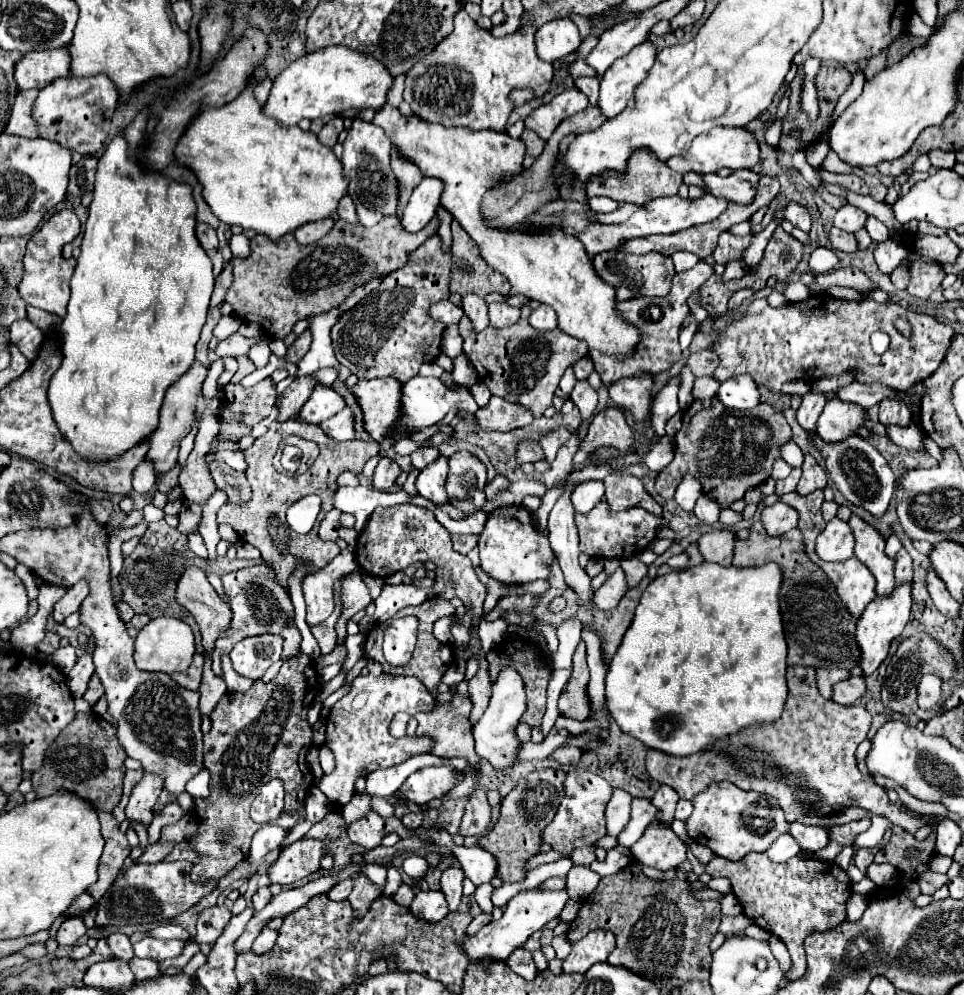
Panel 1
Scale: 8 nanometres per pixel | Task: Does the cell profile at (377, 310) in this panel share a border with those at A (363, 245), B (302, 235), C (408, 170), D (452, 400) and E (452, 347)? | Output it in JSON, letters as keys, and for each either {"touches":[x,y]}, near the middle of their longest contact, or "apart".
{"A":{"touches":[410,254]},"B":"apart","C":"apart","D":{"touches":[410,378]},"E":{"touches":[442,338]}}

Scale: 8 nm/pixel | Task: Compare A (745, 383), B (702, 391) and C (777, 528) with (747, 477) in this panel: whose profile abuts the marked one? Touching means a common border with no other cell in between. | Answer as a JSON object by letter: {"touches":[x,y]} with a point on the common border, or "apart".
{"A":{"touches":[735,408]},"B":{"touches":[705,399]},"C":"apart"}

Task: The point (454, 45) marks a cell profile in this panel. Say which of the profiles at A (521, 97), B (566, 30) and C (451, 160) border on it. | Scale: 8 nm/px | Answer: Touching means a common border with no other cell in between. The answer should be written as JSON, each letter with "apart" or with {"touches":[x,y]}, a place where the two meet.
{"A":{"touches":[520,87]},"B":{"touches":[536,52]},"C":{"touches":[457,126]}}

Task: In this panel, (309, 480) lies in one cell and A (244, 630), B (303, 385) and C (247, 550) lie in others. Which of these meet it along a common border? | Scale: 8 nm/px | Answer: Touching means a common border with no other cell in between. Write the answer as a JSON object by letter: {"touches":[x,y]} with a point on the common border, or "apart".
{"A":{"touches":[276,577]},"B":{"touches":[284,420]},"C":{"touches":[252,545]}}

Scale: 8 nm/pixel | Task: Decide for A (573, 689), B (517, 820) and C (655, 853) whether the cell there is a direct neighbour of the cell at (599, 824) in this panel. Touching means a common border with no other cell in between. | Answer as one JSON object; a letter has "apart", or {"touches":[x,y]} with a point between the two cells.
{"A":"apart","B":{"touches":[555,811]},"C":"apart"}

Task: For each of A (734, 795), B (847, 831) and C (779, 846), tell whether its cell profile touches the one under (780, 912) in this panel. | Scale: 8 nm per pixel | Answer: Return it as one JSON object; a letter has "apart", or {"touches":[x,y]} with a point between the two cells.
{"A":{"touches":[740,858]},"B":{"touches":[820,860]},"C":{"touches":[777,862]}}

